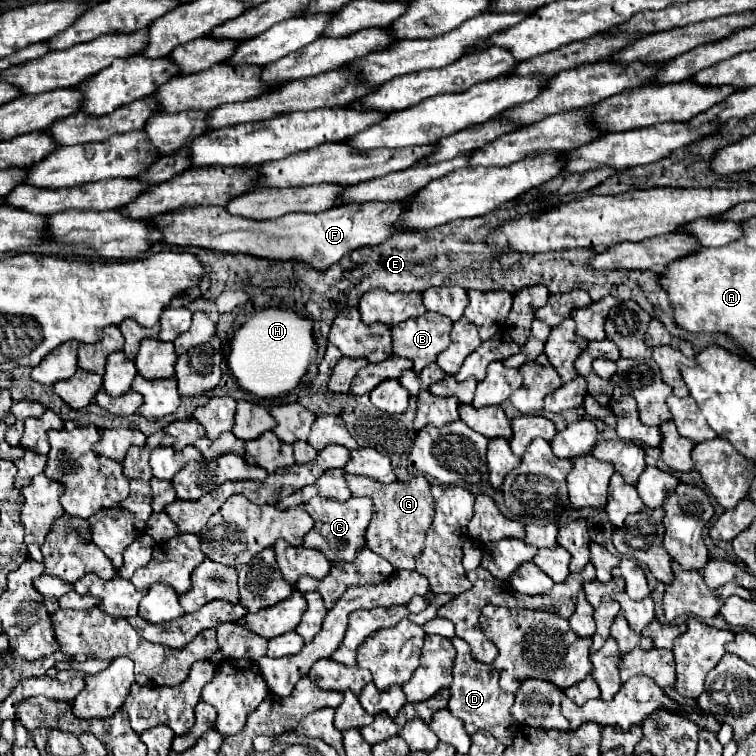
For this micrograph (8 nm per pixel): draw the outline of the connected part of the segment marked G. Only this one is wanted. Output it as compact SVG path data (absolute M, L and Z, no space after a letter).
M346 472L348 488L354 496L370 496L374 500L374 514L366 530L366 548L386 558L396 570L414 570L414 558L424 550L424 534L432 524L434 498L430 484L424 476L416 476L410 482L382 484L368 476L356 476Z

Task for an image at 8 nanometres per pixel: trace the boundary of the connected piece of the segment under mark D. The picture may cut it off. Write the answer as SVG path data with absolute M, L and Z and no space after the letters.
M454 636L454 638L450 638L450 642L456 648L458 656L456 656L456 662L454 662L454 682L450 686L452 696L450 696L450 702L448 702L448 710L464 722L464 728L470 736L476 734L478 730L486 730L498 742L502 742L504 746L510 746L514 742L516 732L518 732L518 722L510 714L514 694L508 694L498 686L498 674L496 674L494 666L476 662L470 656L468 644L464 640Z

